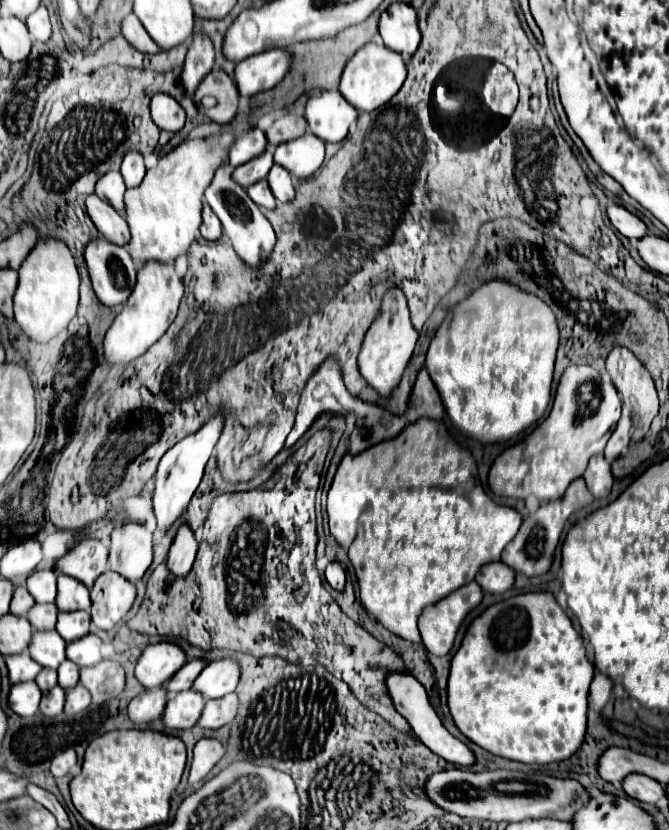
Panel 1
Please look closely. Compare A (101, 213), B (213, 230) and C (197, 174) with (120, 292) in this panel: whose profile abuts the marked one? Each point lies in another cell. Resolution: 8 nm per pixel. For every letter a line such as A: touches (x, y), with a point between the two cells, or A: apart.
A: touches (113, 242)
B: apart
C: touches (131, 258)

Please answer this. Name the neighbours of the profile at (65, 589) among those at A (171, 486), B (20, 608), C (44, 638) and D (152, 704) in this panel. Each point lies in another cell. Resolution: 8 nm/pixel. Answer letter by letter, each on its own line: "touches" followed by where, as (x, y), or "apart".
A: apart
B: apart
C: apart
D: apart

